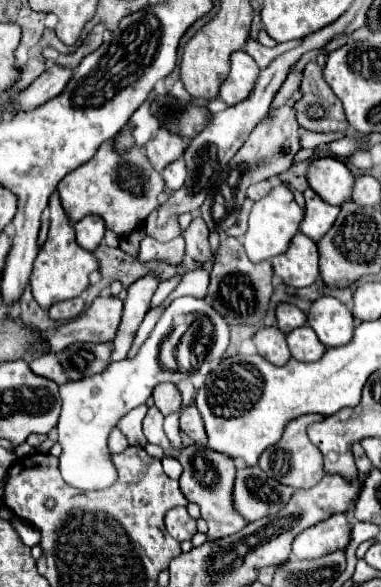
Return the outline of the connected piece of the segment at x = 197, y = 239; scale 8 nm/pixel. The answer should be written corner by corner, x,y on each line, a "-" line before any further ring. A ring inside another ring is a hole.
195,218
189,228
183,232
183,238
187,242
187,254
191,260
195,262
201,262
201,264
207,264
207,262
215,262
215,254
209,246
209,230
207,226
203,224
203,218

